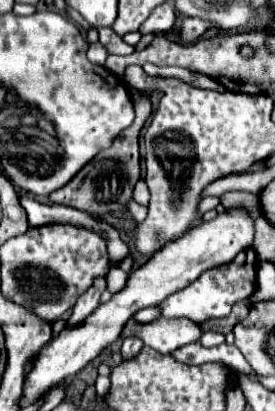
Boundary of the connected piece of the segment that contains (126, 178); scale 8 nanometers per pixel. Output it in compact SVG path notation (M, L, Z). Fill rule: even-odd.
M130 87L132 93L132 103L134 103L134 111L136 111L136 119L130 127L126 127L120 137L114 141L114 145L102 153L98 153L92 161L88 161L74 177L68 185L64 185L62 189L54 191L50 195L52 203L60 203L60 205L68 205L80 211L86 211L94 217L106 215L106 213L116 213L126 217L128 215L128 201L132 199L132 191L136 181L140 179L140 153L138 153L138 137L140 137L140 129L144 127L146 119L152 113L152 101L150 97L140 95L138 89Z

